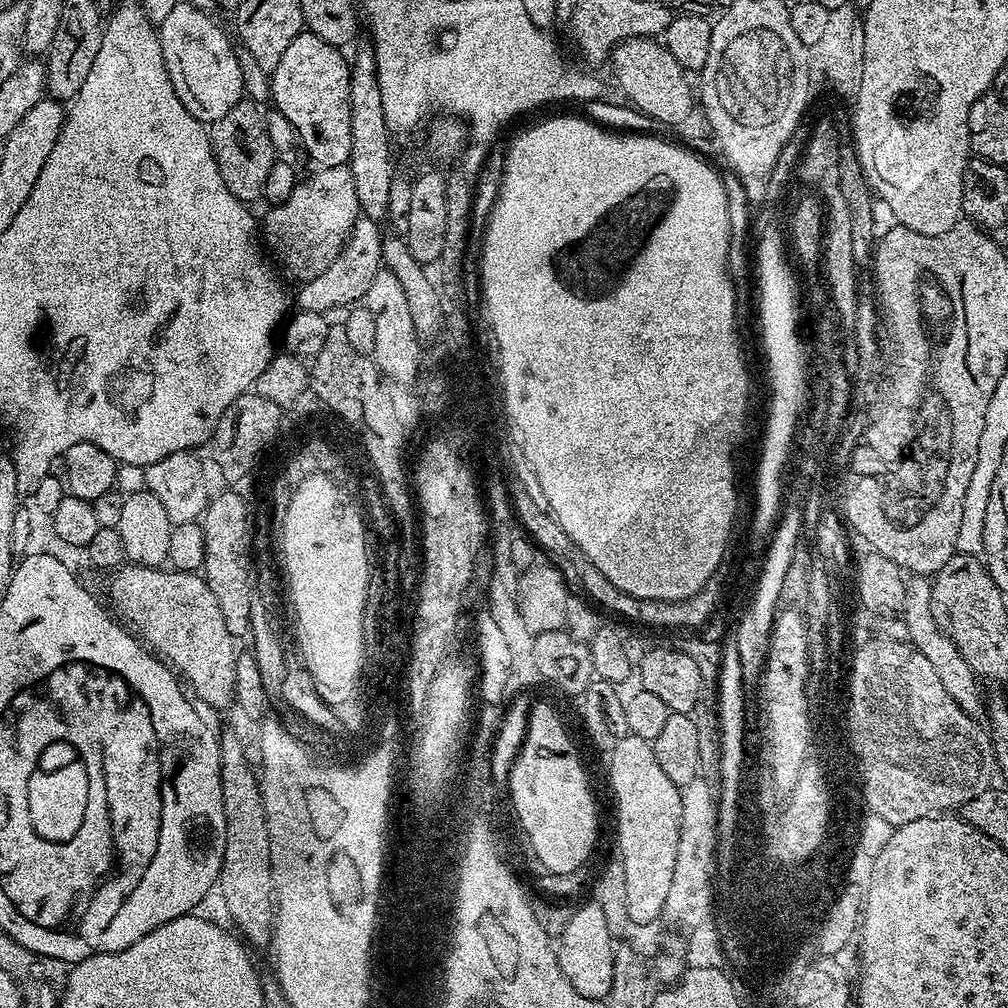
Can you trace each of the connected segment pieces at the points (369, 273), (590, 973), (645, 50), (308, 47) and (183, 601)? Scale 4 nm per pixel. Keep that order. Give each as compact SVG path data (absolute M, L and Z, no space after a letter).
M366 217L356 220L352 228L352 234L348 237L343 250L337 259L334 260L318 277L305 281L299 288L298 306L303 310L329 313L330 309L339 305L342 308L357 303L366 290L369 283L376 277L376 273L382 266L382 240L381 227Z
M593 899L587 901L576 913L569 915L563 922L568 925L568 932L559 929L558 943L555 950L560 957L562 974L582 998L604 1000L610 990L610 982L614 978L614 937L610 929L604 925L602 910Z
M635 36L617 44L610 53L612 76L616 84L629 96L631 103L647 113L657 125L680 124L692 112L694 88L688 85L689 73L678 66L676 59L659 39Z
M302 31L272 73L271 103L294 126L302 148L320 168L342 168L351 158L349 57L313 32Z
M129 563L111 573L112 581L108 584L108 596L112 599L111 607L116 607L115 615L155 655L167 662L183 679L188 679L187 687L197 692L212 708L224 708L236 699L234 694L234 662L238 655L237 641L226 630L222 610L218 610L218 598L204 581L203 575L194 572L178 572L159 568L141 568L138 564Z

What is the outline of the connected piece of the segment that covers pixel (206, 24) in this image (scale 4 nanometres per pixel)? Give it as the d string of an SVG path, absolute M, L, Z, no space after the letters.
M178 2L164 21L158 24L160 34L160 45L162 46L162 58L166 70L170 74L170 82L174 86L174 94L202 122L211 122L222 118L226 110L230 110L239 100L245 99L242 71L239 65L237 49L232 49L233 37L223 32L218 25L212 21L213 17L207 12L196 9L185 2Z

